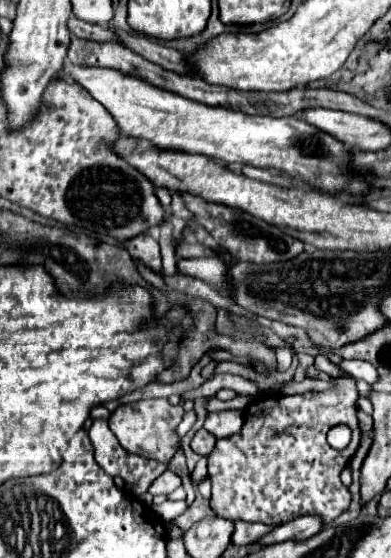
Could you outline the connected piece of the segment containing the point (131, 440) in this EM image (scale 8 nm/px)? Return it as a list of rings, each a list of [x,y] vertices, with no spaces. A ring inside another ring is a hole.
[[[148,399],[148,401],[140,401],[140,415],[136,409],[136,417],[140,417],[140,421],[146,423],[132,423],[134,419],[134,407],[136,403],[130,405],[120,405],[112,415],[110,415],[110,429],[112,433],[118,437],[120,445],[128,451],[128,453],[136,453],[136,455],[144,455],[150,459],[156,459],[160,463],[168,463],[172,459],[172,455],[178,449],[178,437],[174,435],[174,427],[178,423],[170,423],[174,421],[174,413],[182,413],[184,409],[180,405],[172,407],[166,399]],[[176,409],[176,411],[174,411]]]

